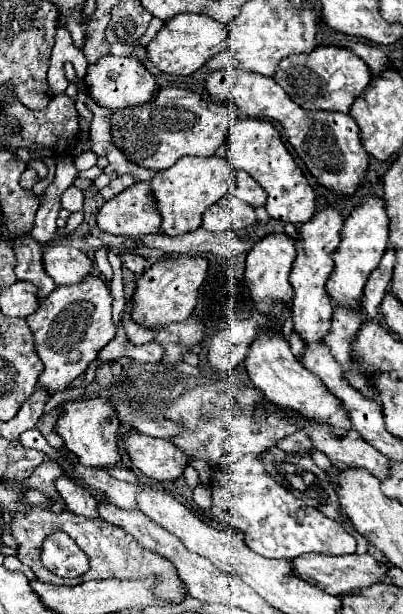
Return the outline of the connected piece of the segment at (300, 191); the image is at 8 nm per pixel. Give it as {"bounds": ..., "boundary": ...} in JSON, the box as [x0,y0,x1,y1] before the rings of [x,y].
{"bounds":[229,119,315,223],"boundary":[[[237,119],[231,133],[229,159],[235,167],[247,171],[267,193],[267,213],[285,223],[305,223],[315,213],[315,193],[309,187],[303,171],[289,155],[279,131],[263,119]]]}

